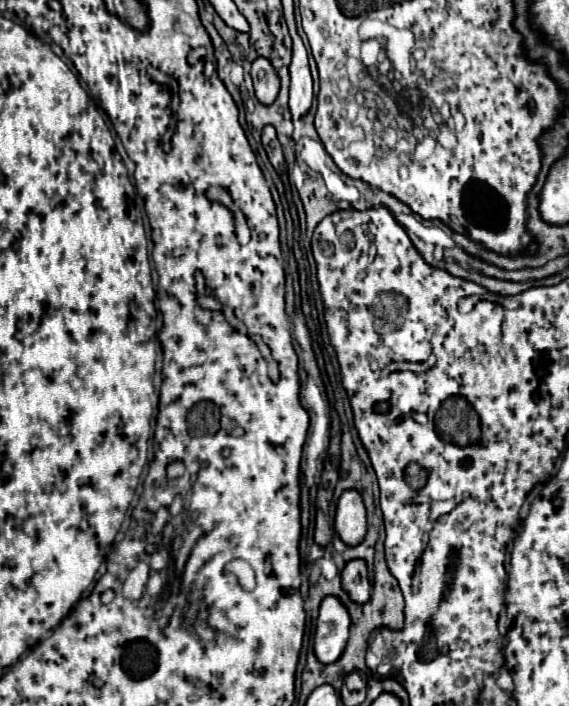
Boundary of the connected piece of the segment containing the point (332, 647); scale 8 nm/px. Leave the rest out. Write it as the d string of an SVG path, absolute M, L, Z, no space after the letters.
M333 596L323 598L317 628L315 628L315 656L323 664L335 662L347 644L349 638L349 612L347 608Z

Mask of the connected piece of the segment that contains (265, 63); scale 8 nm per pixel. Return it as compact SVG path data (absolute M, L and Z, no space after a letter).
M257 58L251 68L255 96L261 104L273 104L279 92L279 78L267 58Z

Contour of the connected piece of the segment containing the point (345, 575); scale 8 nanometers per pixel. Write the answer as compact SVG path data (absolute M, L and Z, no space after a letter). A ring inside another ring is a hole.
M351 560L345 564L341 572L341 584L343 590L353 598L353 602L363 604L371 596L371 582L369 582L369 572L363 560Z

